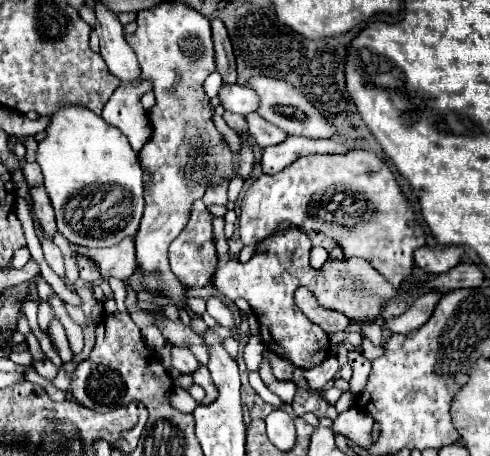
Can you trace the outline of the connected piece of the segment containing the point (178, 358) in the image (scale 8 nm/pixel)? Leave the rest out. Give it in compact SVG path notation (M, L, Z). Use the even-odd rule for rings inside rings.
M172 346L172 366L176 370L180 370L182 374L192 374L198 368L198 360L194 358L194 354L188 348Z

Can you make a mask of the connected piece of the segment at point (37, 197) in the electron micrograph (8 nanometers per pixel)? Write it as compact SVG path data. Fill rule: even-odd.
M36 186L30 192L32 192L32 200L34 200L34 212L36 212L38 220L42 222L42 228L46 230L46 234L52 236L56 232L56 220L54 220L50 198L48 198L44 186Z

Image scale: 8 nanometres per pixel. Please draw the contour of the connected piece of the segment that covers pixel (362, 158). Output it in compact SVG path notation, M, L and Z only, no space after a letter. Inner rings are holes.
M352 150L342 156L306 156L278 174L258 178L248 188L240 206L240 240L244 244L258 244L284 220L304 232L314 230L326 234L342 248L346 260L352 256L368 260L394 288L404 288L408 284L414 268L414 250L426 244L426 232L414 208L408 204L408 198L402 194L394 172L380 156L366 150Z

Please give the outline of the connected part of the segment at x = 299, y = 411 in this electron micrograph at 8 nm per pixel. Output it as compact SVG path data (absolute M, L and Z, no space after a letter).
M296 386L296 398L292 408L296 416L302 416L304 412L312 412L316 418L330 418L330 420L338 416L336 408L320 396L320 390L306 390L300 386Z

